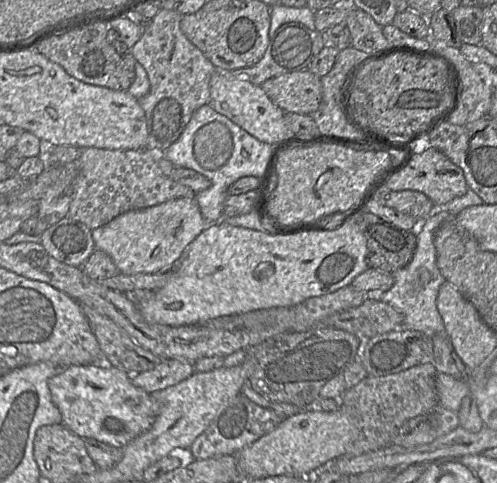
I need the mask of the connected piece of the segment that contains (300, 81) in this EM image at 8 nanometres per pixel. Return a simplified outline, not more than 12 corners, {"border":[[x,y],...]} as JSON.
{"border":[[309,69],[269,78],[261,88],[284,112],[310,114],[321,77]]}

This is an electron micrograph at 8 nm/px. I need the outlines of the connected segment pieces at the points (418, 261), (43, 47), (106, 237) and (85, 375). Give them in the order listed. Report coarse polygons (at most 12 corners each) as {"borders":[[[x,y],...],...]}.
{"borders":[[[448,212],[418,219],[411,261],[389,290],[366,292],[403,315],[400,330],[446,335],[437,310],[446,280],[434,233]],[[108,21],[42,41],[37,51],[82,82],[127,91],[131,52]],[[194,199],[92,230],[120,273],[171,270],[207,223]],[[105,363],[48,380],[62,424],[123,449],[157,416]]]}

